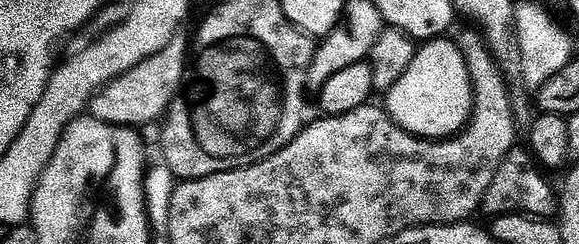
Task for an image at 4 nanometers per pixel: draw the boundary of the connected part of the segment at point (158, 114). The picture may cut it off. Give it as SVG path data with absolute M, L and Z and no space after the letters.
M185 33L177 34L159 53L147 57L147 61L135 64L127 73L102 87L89 100L88 114L116 127L145 129L148 123L155 122L157 118L158 122L173 106L173 101L187 78L187 56L190 51L190 36L185 36Z

